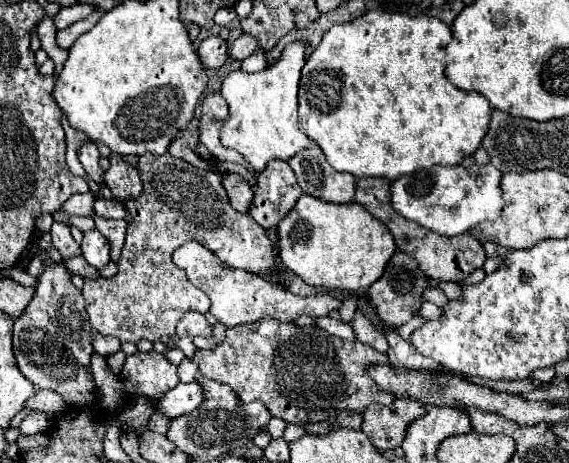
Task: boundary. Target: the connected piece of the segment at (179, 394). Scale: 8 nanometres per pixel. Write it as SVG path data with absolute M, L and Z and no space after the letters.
M198 382L178 384L170 392L166 392L166 396L162 398L162 404L158 404L158 410L164 412L168 418L178 418L194 412L204 400L206 396Z

